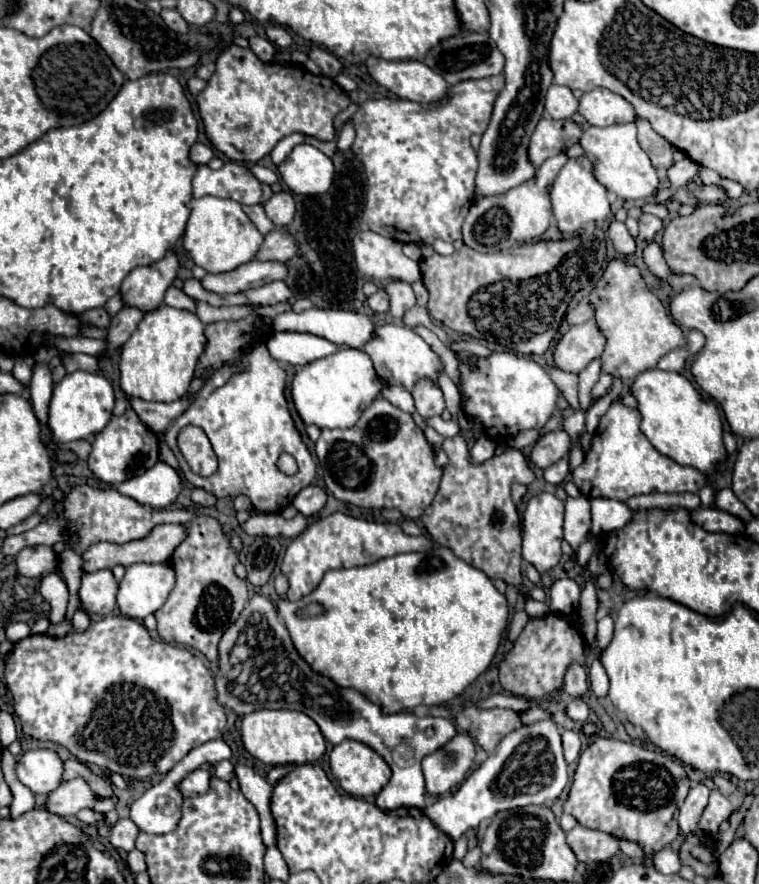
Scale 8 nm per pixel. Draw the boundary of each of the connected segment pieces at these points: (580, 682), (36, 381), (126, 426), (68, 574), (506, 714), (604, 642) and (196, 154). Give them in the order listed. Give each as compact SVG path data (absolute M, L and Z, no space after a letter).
M572 666L572 670L568 670L568 674L564 676L564 692L574 696L574 698L582 698L588 692L588 674L584 670L584 666Z
M36 364L34 366L34 374L32 374L32 382L30 382L30 396L32 396L32 406L34 412L42 424L42 428L48 428L48 402L52 398L52 378L50 378L50 370L46 364Z
M128 408L122 416L112 416L110 424L100 434L96 434L96 440L92 442L92 452L88 456L88 468L92 470L92 474L98 480L108 482L112 486L118 486L134 476L144 474L156 462L158 462L158 438L148 426L140 422L138 414L132 408Z
M64 550L64 554L60 554L60 570L64 574L64 580L68 584L70 590L70 600L68 600L68 618L72 618L76 606L80 604L78 598L78 590L80 590L80 578L82 578L82 558L72 552L72 550Z
M474 704L466 706L456 714L456 724L460 726L460 730L470 734L488 754L500 744L500 740L506 734L524 726L520 712L504 710L504 708L484 710Z
M604 616L602 620L598 620L598 632L596 632L596 640L592 642L592 646L602 652L610 644L610 640L612 640L612 618Z
M196 142L196 144L190 148L190 160L192 160L194 164L208 164L208 162L212 160L212 156L214 156L212 148L208 148L208 146L200 144L200 142Z

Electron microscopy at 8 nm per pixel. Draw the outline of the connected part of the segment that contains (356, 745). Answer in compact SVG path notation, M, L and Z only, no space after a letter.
M344 740L334 746L328 762L340 788L352 796L374 796L390 778L390 766L384 758L356 740Z

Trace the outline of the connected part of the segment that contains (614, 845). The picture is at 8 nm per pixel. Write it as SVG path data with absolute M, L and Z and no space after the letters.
M580 824L566 834L566 842L580 862L604 862L618 852L618 840L614 836Z

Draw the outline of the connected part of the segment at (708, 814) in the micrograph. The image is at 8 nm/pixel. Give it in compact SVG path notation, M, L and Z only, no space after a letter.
M712 790L710 802L708 802L708 806L700 818L698 828L704 830L706 834L716 834L718 826L722 822L726 822L730 814L732 814L732 804L728 802L728 798L724 794L720 794L718 790Z

